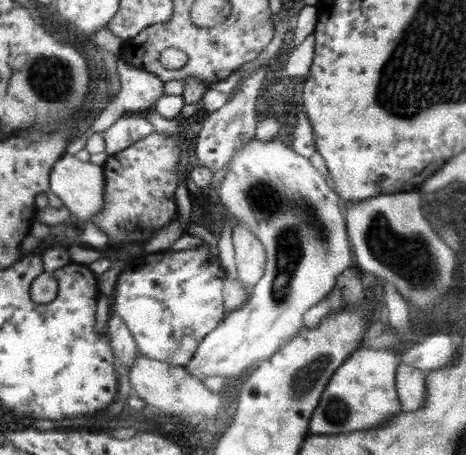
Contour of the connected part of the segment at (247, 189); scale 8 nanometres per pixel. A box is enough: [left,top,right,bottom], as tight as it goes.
[184,139,353,378]

